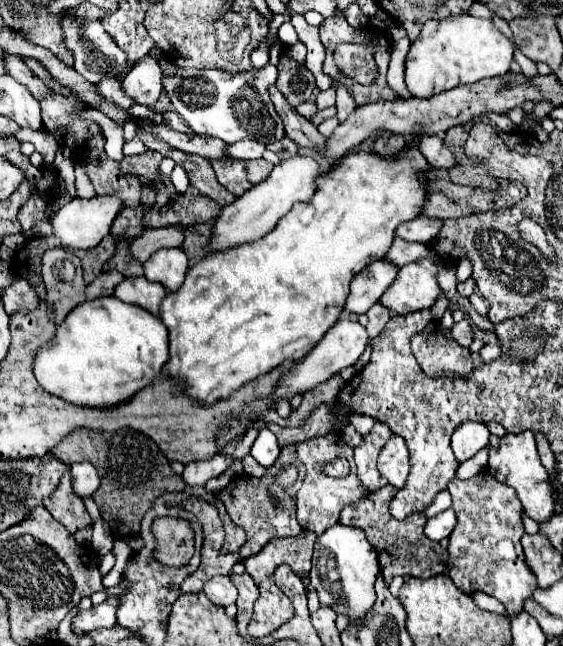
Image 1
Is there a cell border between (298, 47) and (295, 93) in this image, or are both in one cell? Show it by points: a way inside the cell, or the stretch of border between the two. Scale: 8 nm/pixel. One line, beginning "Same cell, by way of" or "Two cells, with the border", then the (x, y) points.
Two cells, with the border (282, 56), (288, 59), (293, 59), (294, 61), (296, 61), (297, 64), (305, 65)

